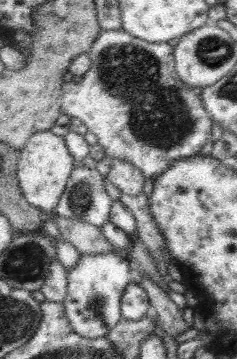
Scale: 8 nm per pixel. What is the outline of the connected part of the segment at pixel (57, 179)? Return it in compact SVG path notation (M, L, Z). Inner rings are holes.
M49 130L32 134L21 151L16 172L20 191L28 204L42 212L50 213L55 210L76 164L66 147L63 136L58 136Z

